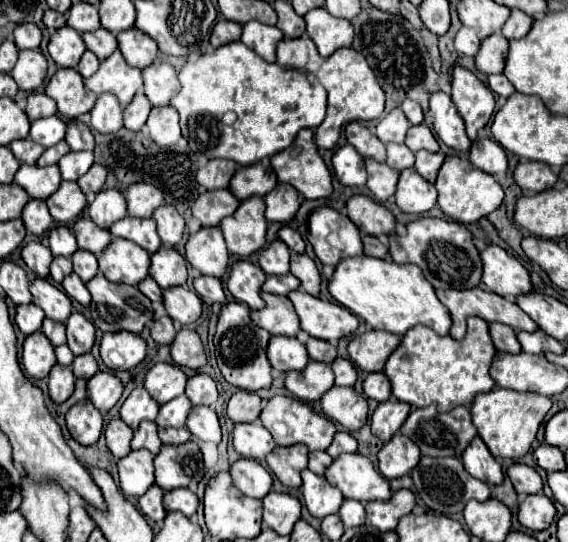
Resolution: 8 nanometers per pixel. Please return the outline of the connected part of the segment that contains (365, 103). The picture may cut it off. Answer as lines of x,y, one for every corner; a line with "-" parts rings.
341,48
335,50
317,70
315,74
319,82
325,86
329,94
329,106
327,106
327,118
321,122
321,126
315,130
315,142
319,148
335,148
341,136
341,126
353,120
375,120
383,114
385,108
385,92
379,86
373,70
369,68
365,56
355,52
353,48

